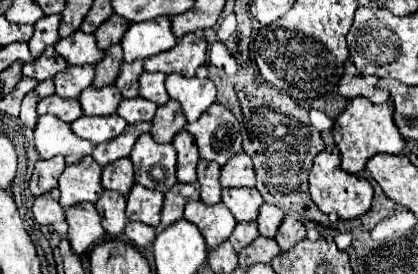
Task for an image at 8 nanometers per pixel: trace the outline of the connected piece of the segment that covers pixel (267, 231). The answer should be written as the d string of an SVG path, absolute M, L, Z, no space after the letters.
M263 203L261 209L259 209L259 217L257 217L259 233L261 233L263 237L271 237L271 239L273 239L273 237L277 235L277 229L279 229L283 217L285 217L285 213L283 213L279 207Z

